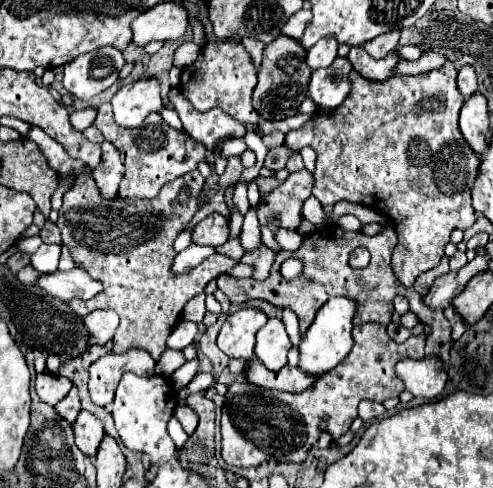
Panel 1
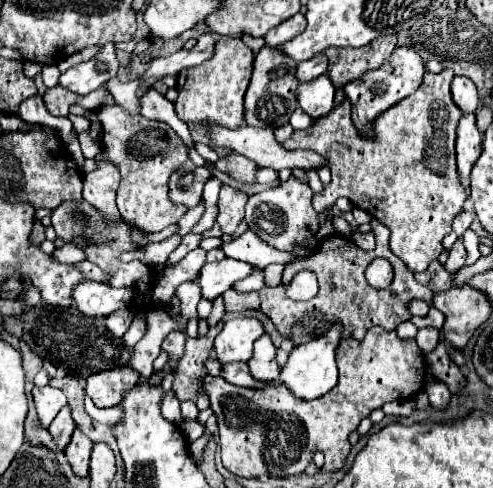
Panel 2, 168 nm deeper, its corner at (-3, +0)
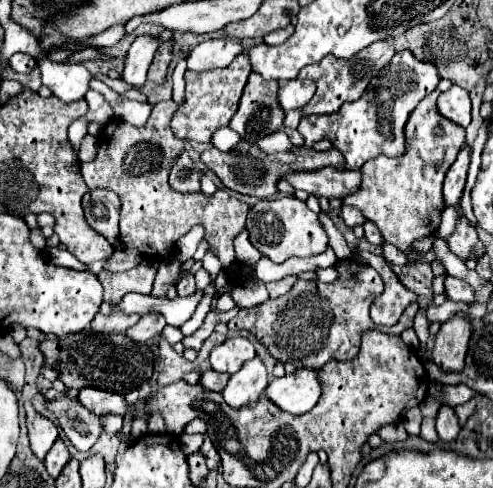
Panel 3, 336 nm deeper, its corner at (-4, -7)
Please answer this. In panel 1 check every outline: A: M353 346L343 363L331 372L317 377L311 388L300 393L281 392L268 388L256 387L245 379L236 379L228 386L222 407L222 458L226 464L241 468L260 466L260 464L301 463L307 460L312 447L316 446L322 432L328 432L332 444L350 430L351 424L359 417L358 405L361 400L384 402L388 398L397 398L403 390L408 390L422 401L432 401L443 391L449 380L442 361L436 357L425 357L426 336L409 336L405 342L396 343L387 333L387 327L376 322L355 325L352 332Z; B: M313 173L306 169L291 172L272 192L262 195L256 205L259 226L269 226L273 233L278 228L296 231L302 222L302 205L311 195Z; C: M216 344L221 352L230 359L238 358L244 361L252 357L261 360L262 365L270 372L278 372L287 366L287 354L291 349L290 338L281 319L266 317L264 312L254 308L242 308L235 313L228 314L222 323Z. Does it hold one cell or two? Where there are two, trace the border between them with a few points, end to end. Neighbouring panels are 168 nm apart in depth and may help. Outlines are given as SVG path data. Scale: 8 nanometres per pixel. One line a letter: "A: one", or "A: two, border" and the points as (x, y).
A: two, border (424, 357), (419, 359), (404, 358), (395, 364), (394, 371), (403, 382), (405, 388)
B: one
C: two, border (268, 319), (255, 334), (253, 348), (255, 356)

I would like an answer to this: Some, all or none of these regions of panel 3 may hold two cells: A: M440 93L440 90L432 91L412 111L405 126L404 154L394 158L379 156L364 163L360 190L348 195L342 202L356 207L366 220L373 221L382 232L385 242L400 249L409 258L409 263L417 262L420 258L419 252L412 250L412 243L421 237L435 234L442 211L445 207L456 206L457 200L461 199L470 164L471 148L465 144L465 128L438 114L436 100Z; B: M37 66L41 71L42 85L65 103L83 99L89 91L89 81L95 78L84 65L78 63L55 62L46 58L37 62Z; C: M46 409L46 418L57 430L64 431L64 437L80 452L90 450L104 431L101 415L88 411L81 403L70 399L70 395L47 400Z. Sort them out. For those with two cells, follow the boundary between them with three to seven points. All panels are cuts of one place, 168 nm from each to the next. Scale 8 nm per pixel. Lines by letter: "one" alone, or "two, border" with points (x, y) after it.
A: two, border (465, 146), (457, 153), (444, 175), (441, 196), (445, 206)
B: one
C: one

